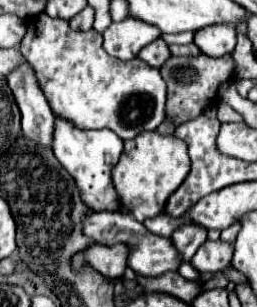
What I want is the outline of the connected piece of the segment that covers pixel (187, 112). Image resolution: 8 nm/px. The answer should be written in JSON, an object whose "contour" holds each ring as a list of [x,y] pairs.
{"contour":[[[231,55],[225,57],[169,57],[165,65],[159,69],[161,77],[167,83],[167,119],[173,119],[175,125],[181,125],[185,121],[191,121],[199,117],[207,107],[215,103],[217,91],[221,85],[225,85],[235,71],[235,61]]]}

